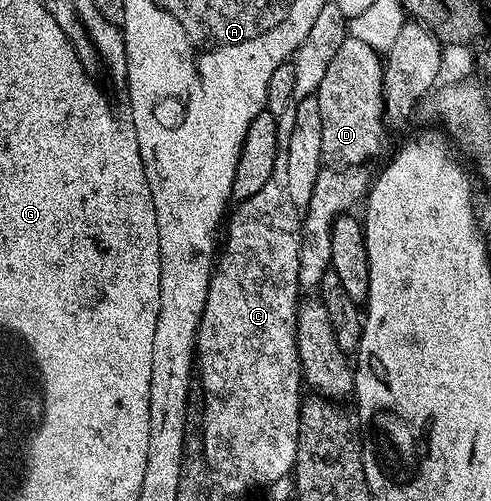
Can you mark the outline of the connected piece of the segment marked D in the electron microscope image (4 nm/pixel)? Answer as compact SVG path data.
M346 38L334 55L334 61L330 61L330 69L326 69L326 77L322 77L322 85L318 85L316 90L316 100L318 101L318 109L322 113L322 157L324 163L331 165L336 169L343 169L345 167L358 167L367 164L367 159L372 159L380 151L380 142L384 139L384 119L386 120L386 112L384 110L384 65L378 51L365 42Z

